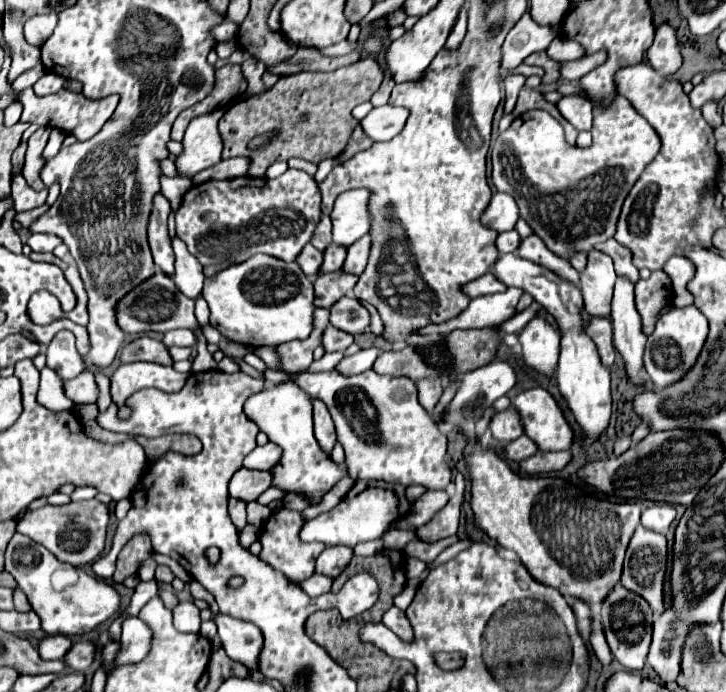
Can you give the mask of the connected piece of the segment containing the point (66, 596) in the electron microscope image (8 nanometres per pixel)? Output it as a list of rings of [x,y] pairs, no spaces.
[[[27,536],[11,538],[5,550],[5,568],[13,574],[35,614],[41,618],[41,630],[45,634],[83,634],[115,616],[119,610],[119,594],[113,586],[89,576],[79,566],[57,560],[55,554]]]

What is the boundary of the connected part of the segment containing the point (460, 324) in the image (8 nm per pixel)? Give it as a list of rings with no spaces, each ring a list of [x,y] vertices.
[[[507,288],[503,294],[479,296],[479,298],[471,300],[469,306],[459,316],[443,322],[443,324],[427,324],[427,328],[421,328],[419,334],[429,336],[429,334],[447,334],[453,330],[497,326],[515,314],[515,306],[517,306],[521,294],[523,294],[521,288]]]

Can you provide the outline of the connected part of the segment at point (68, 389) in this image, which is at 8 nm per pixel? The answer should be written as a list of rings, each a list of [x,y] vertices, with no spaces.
[[[85,370],[73,380],[65,380],[65,394],[77,404],[95,404],[99,398],[99,388],[93,372]]]

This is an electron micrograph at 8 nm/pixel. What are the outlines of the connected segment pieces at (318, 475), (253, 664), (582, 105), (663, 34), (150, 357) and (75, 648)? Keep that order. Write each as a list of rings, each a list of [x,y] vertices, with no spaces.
[[[279,384],[251,396],[245,404],[245,414],[259,426],[261,432],[269,436],[273,444],[281,448],[281,458],[271,468],[273,488],[283,492],[295,492],[303,496],[311,506],[317,506],[329,488],[333,488],[341,478],[349,476],[347,466],[333,462],[331,456],[327,456],[327,452],[321,450],[319,442],[315,440],[311,398],[297,384]]]
[[[223,614],[215,618],[215,624],[227,656],[235,662],[241,662],[249,672],[259,670],[259,656],[263,650],[263,634],[259,628]]]
[[[565,96],[557,102],[561,116],[579,132],[591,130],[593,106],[585,96]]]
[[[663,22],[657,28],[655,42],[647,52],[649,64],[659,70],[661,74],[669,76],[675,74],[681,68],[681,54],[679,54],[679,42],[675,38],[675,30],[669,22]]]
[[[141,336],[133,342],[127,342],[123,348],[121,348],[121,354],[119,354],[119,360],[123,364],[127,362],[137,362],[137,360],[145,360],[145,362],[157,362],[157,364],[173,364],[171,362],[171,356],[167,352],[167,348],[155,340],[155,338],[149,338],[149,336]]]
[[[75,642],[71,646],[71,650],[65,654],[63,662],[67,664],[67,668],[71,668],[73,672],[85,672],[87,666],[93,662],[95,656],[95,646],[91,642]]]

